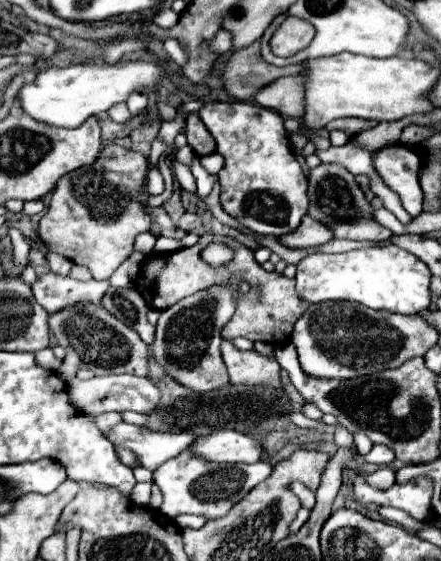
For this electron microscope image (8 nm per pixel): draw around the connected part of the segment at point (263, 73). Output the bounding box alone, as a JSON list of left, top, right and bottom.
[223,40,303,100]

